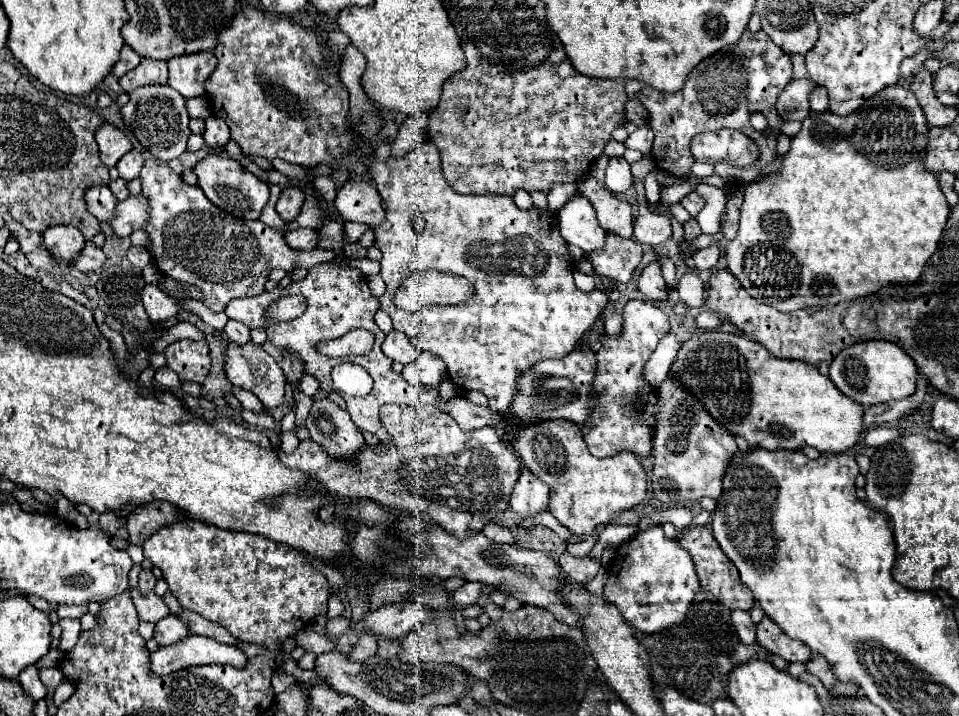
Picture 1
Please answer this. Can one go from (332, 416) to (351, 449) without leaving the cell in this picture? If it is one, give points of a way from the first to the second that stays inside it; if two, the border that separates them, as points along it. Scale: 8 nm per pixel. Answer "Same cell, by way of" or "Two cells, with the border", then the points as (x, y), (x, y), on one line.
Same cell, by way of (351, 442)

